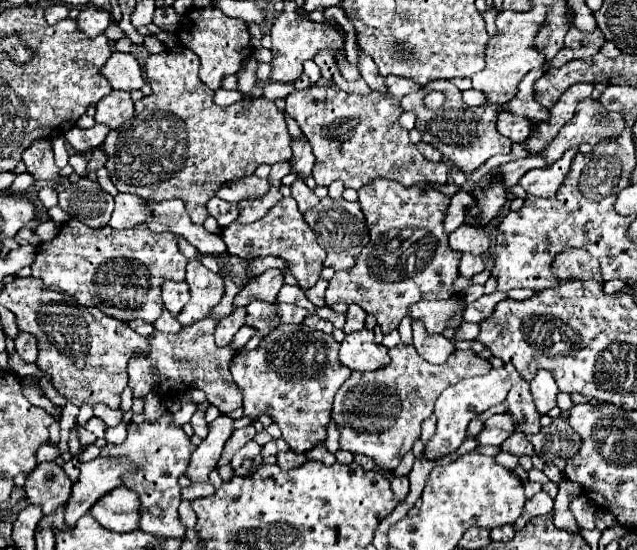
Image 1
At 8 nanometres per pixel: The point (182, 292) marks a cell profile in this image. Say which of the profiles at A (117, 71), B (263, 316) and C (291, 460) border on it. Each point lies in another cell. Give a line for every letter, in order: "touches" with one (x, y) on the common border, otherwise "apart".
A: apart
B: apart
C: apart

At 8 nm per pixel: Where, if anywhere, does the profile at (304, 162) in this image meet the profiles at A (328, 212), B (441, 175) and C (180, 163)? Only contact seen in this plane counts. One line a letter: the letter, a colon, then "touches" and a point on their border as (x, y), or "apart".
A: apart
B: touches (313, 153)
C: touches (291, 149)

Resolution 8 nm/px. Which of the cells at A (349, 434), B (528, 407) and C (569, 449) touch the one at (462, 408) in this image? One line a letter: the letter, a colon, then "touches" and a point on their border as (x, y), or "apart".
A: touches (455, 383)
B: touches (510, 382)
C: apart

